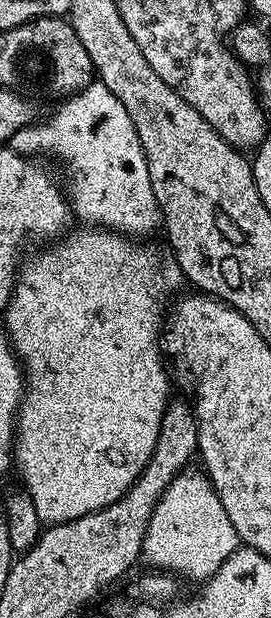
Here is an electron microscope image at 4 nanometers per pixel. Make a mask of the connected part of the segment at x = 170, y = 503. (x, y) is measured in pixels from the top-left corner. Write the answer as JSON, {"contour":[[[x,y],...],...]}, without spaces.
{"contour":[[[186,469],[175,476],[155,505],[143,537],[141,558],[155,572],[205,581],[239,546],[236,529],[228,521],[228,513],[224,513],[224,505],[220,505],[210,478],[201,470]]]}

